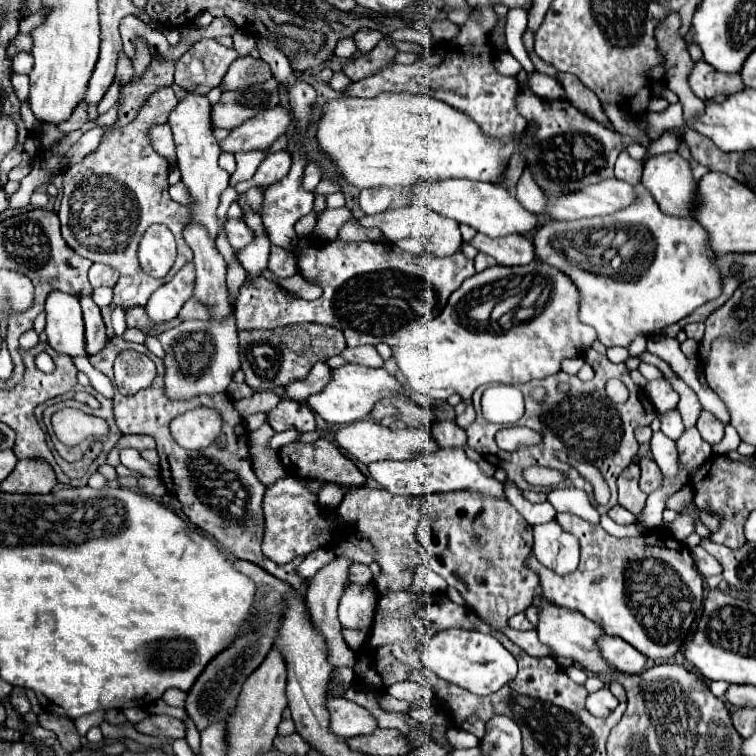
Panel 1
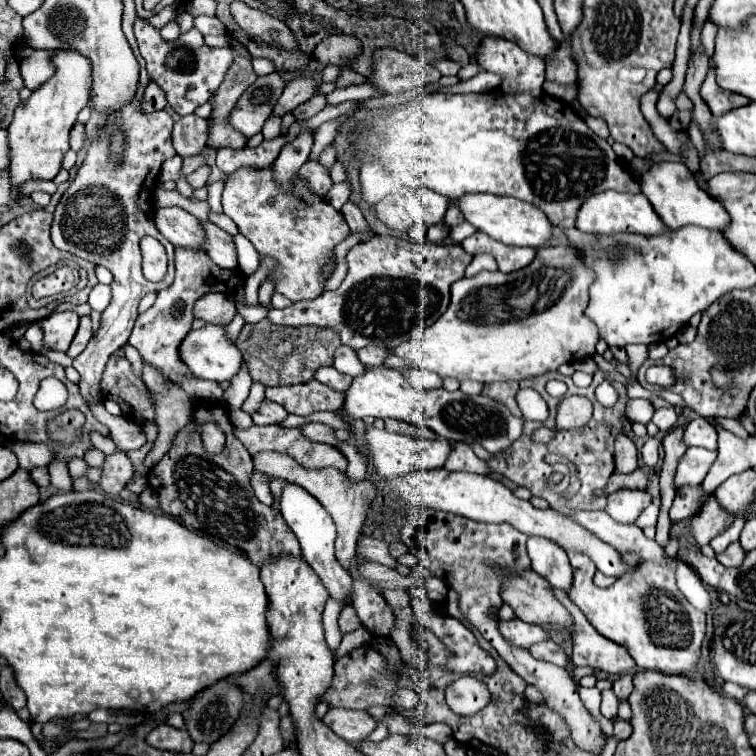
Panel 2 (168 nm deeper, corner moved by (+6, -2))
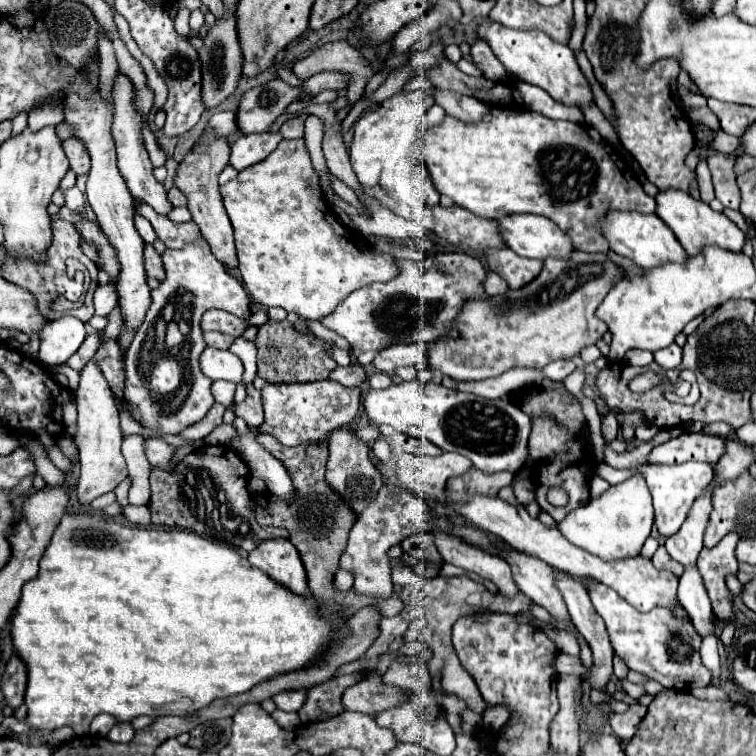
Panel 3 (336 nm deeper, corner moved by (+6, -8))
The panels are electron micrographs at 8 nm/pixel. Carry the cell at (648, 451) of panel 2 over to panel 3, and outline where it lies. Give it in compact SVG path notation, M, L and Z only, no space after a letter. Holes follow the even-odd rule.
M634 474L626 482L610 486L610 490L604 492L602 496L592 498L590 506L580 506L580 510L572 510L568 518L560 522L558 528L562 528L562 534L572 544L604 560L614 560L614 558L638 556L644 540L650 536L652 524L654 524L654 510L646 480L644 476Z

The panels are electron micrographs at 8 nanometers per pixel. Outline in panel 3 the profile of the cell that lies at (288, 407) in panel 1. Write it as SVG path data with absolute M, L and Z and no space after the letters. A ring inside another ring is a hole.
M250 384L246 386L246 400L242 404L234 406L236 416L244 418L248 426L260 426L264 422L264 408L262 408L262 396L260 392Z

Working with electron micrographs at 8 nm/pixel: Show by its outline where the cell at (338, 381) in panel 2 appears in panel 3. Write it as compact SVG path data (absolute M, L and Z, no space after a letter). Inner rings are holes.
M354 364L354 366L336 366L330 374L330 380L342 384L342 386L348 386L348 388L354 388L354 386L360 386L364 380L366 380L366 372L362 366Z

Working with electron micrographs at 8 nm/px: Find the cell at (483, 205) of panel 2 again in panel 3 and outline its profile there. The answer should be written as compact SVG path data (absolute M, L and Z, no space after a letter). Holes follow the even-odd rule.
M506 214L496 218L496 222L504 244L518 256L544 260L548 256L566 256L574 250L570 238L566 238L562 230L544 216Z

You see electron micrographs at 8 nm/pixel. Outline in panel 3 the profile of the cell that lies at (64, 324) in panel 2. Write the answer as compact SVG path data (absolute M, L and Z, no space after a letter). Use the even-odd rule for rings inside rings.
M62 316L48 322L40 332L40 352L38 358L44 364L64 364L82 344L86 336L84 324L74 316Z

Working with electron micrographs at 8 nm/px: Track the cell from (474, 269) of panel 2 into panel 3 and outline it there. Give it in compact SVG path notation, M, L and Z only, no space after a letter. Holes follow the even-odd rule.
M486 272L486 278L484 278L482 286L488 294L504 294L508 290L508 284L494 272Z

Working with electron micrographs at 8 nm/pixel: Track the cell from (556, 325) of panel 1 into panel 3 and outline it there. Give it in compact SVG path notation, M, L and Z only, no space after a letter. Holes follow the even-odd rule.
M572 252L566 258L546 258L544 268L526 286L518 290L508 290L498 296L490 298L470 298L460 314L454 320L454 328L460 332L458 338L440 336L428 350L426 360L428 366L440 370L442 374L458 380L484 380L504 374L510 368L544 368L554 360L570 360L580 354L582 348L596 344L602 334L606 332L606 324L594 316L594 310L608 294L614 278L622 274L614 262L608 260L606 254L586 254L586 252Z

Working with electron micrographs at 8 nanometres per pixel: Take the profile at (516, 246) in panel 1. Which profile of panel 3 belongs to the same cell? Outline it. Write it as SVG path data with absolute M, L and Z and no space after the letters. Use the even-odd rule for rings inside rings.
M488 248L484 260L490 270L498 272L508 282L510 288L522 288L528 280L538 276L538 270L542 270L542 260L522 258L510 248Z

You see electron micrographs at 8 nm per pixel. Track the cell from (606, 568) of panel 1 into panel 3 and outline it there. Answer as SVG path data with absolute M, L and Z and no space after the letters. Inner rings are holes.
M602 583L586 584L588 596L596 608L596 612L606 620L606 632L614 652L626 662L630 670L642 672L652 680L660 682L664 688L674 690L694 690L708 686L712 680L710 670L700 660L700 634L688 616L678 618L672 608L656 606L654 610L642 614L634 606L630 606L618 592Z

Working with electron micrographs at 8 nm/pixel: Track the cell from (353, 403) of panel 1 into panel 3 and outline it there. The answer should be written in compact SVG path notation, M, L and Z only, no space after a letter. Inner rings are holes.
M414 380L414 382L392 384L384 390L370 388L364 394L364 410L366 410L368 420L372 420L374 424L388 424L402 434L426 438L428 442L434 442L438 448L442 448L446 452L458 452L458 454L470 458L474 468L478 468L482 472L498 472L498 470L518 472L526 460L528 436L532 430L532 422L510 400L488 400L488 398L464 394L464 392L458 392L458 390L452 390L446 386L438 386L434 382L420 384Z

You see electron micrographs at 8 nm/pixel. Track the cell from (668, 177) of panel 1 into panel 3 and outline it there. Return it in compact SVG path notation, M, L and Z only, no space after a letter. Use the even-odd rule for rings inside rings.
M676 188L660 190L656 194L656 204L658 204L656 214L666 222L666 226L674 232L674 236L690 256L694 256L706 244L716 244L732 252L740 252L746 242L746 234L724 212L712 210L708 204L692 198L688 192L682 192Z

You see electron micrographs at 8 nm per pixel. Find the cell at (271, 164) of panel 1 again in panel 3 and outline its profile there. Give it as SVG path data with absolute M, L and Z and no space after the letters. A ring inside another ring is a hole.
M242 134L234 144L232 144L232 154L230 154L230 166L236 170L244 170L256 162L262 162L264 158L270 156L270 152L276 150L280 144L282 136L280 134Z

